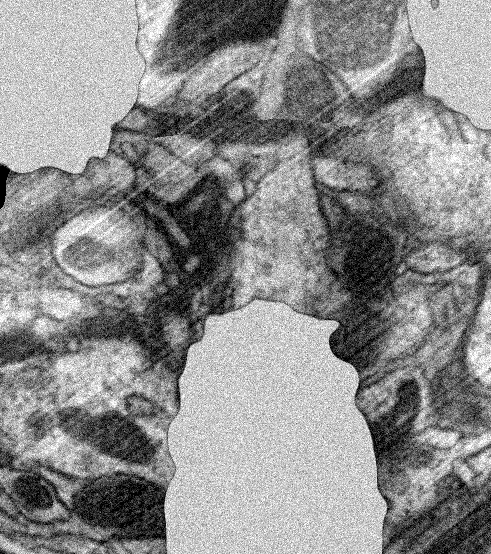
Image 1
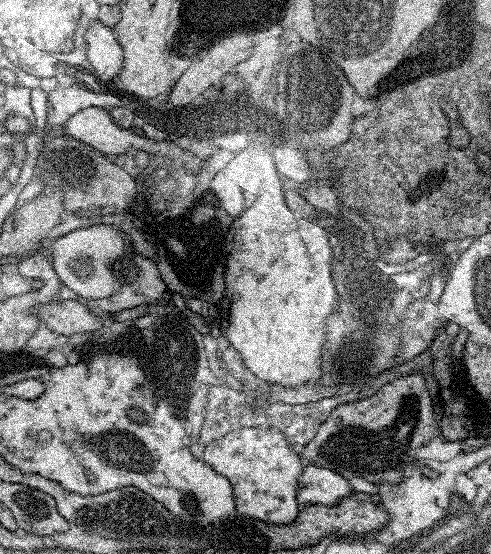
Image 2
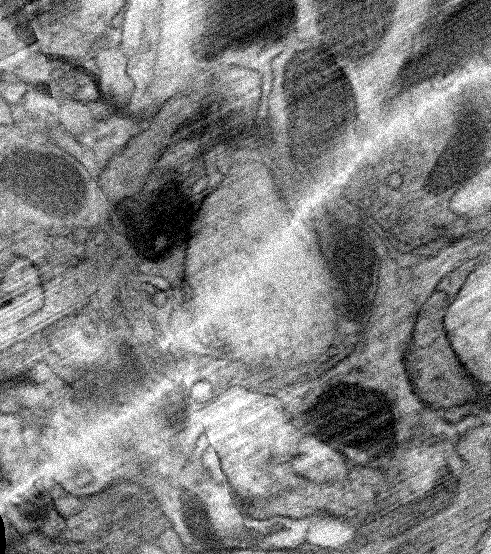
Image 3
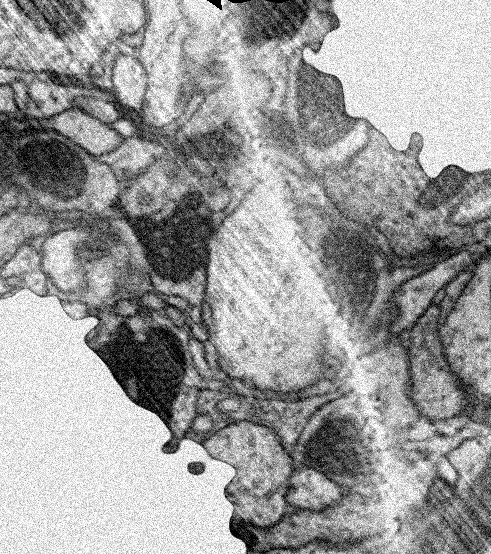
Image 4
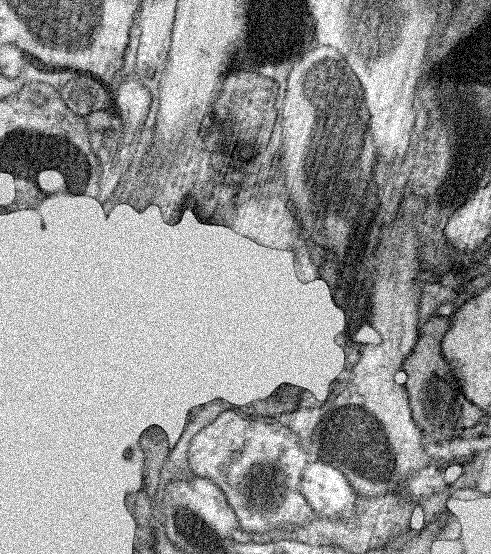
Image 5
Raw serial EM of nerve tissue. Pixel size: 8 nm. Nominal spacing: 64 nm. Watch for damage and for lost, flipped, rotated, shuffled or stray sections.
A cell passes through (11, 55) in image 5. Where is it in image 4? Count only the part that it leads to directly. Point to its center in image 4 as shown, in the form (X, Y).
(19, 86)

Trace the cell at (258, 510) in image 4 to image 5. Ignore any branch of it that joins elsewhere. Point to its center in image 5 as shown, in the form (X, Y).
(260, 466)

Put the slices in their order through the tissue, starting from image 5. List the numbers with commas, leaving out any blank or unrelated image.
5, 3, 4, 2, 1

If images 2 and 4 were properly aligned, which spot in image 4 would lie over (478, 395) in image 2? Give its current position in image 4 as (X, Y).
(456, 374)

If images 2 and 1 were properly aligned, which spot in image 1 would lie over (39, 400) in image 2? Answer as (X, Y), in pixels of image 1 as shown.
(39, 388)

